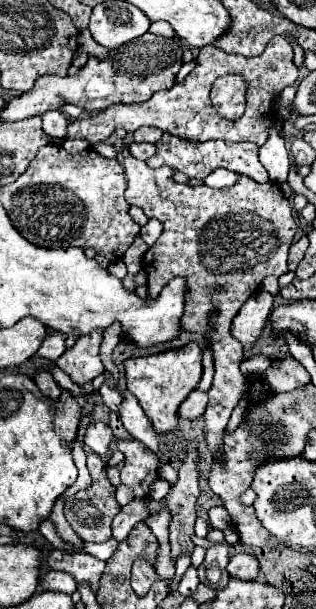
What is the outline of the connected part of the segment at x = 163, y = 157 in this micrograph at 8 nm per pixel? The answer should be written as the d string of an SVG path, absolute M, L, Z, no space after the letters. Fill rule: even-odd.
M165 133L163 139L157 143L157 153L147 159L147 165L151 169L157 169L157 167L163 167L163 165L169 165L185 175L189 175L191 179L205 179L211 171L223 167L223 169L229 169L229 171L235 171L235 173L241 173L241 175L247 175L251 177L253 181L259 181L259 183L265 183L269 181L267 177L267 171L265 167L259 163L257 159L257 145L251 145L251 143L231 143L231 141L209 141L209 143L193 143L193 141L187 141L187 139L179 139L175 135L169 135Z

